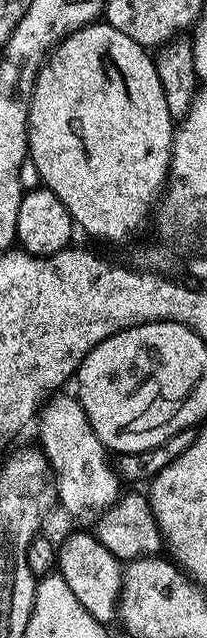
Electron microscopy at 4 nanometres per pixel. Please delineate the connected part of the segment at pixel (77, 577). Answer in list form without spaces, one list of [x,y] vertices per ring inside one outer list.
[[[95,533],[68,534],[58,546],[58,573],[70,584],[70,592],[78,596],[78,604],[90,612],[99,622],[113,621],[120,594],[121,559],[112,554],[96,538]]]

